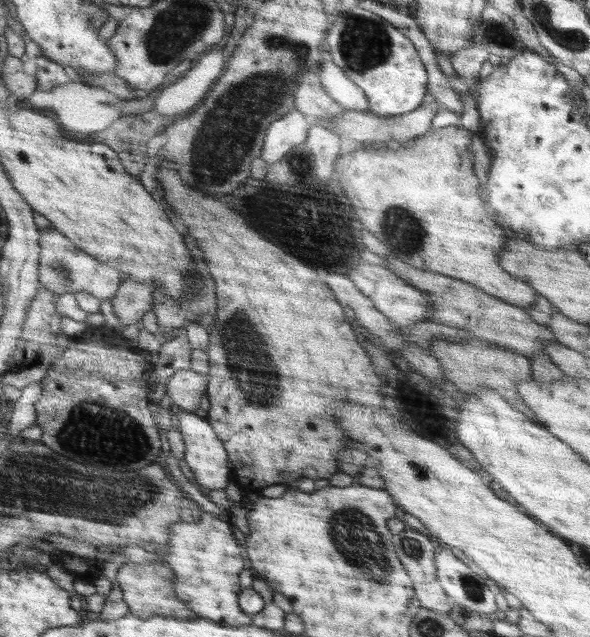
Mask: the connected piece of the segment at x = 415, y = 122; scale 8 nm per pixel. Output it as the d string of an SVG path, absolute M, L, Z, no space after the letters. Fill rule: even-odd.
M427 93L424 101L415 110L405 114L383 117L371 111L361 112L345 109L340 115L324 122L330 123L330 128L341 138L341 141L347 138L363 143L379 141L401 145L432 130L431 120L439 108L443 108L441 103Z

